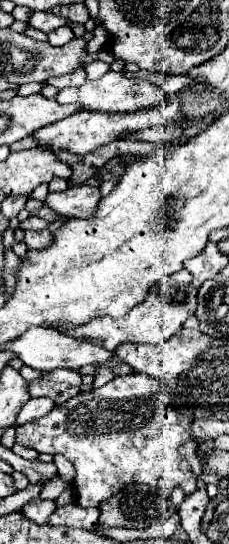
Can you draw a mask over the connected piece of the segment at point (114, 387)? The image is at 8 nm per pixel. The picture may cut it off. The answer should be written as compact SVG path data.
M144 373L118 375L110 383L96 387L86 393L78 393L68 403L56 405L42 419L30 421L16 427L16 443L32 447L38 453L62 453L76 467L76 503L80 507L98 507L108 497L122 491L126 485L142 483L158 489L172 491L180 487L184 495L190 495L196 489L196 477L190 469L190 463L180 455L180 447L192 439L190 431L192 419L182 415L170 401L166 385Z

